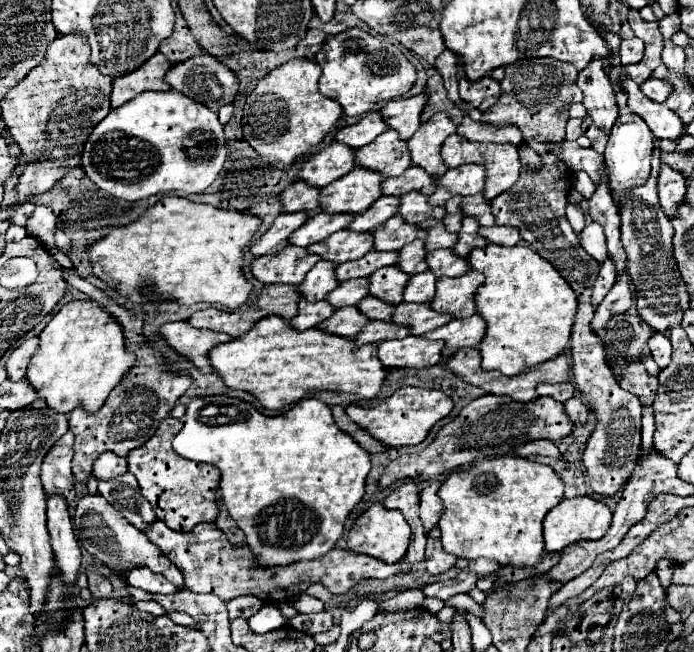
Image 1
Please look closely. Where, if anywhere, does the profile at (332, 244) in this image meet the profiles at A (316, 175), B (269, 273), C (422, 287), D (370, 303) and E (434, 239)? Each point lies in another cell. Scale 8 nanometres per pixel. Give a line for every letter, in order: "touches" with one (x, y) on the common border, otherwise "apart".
A: apart
B: touches (314, 253)
C: apart
D: apart
E: apart

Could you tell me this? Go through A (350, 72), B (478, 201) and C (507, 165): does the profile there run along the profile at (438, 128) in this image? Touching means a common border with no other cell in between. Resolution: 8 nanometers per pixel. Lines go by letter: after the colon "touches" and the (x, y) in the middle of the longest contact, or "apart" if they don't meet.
A: apart
B: apart
C: touches (441, 149)

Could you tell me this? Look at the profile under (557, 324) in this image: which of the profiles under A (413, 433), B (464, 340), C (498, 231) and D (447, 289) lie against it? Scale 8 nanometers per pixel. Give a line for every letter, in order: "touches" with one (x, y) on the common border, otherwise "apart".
A: apart
B: touches (486, 326)
C: touches (503, 245)
D: touches (479, 286)

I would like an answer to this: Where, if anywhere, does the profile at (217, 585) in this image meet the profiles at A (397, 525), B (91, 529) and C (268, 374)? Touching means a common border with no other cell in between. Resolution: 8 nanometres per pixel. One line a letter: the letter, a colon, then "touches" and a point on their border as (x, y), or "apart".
A: touches (371, 556)
B: touches (166, 556)
C: apart

